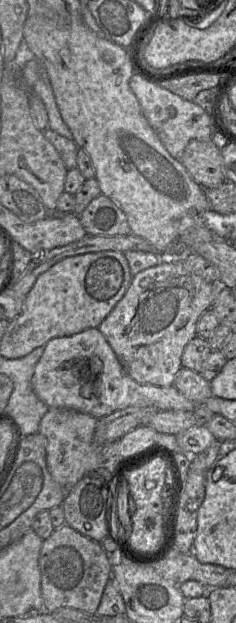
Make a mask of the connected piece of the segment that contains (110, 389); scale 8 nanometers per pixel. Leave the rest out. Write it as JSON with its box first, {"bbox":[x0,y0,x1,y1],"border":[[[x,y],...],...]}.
{"bbox":[32,328,197,419],"border":[[[98,328],[51,339],[35,367],[32,388],[49,408],[71,409],[96,419],[130,406],[155,407],[159,411],[193,411],[197,406],[173,386],[158,387],[133,380]]]}

